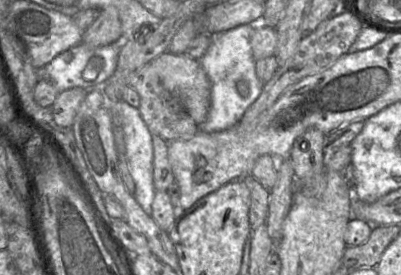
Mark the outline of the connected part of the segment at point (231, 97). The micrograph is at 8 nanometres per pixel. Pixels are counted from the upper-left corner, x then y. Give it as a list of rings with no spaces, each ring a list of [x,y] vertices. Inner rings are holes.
[[[243,24],[211,36],[211,44],[199,60],[211,85],[210,107],[206,120],[198,125],[199,131],[206,133],[220,132],[237,125],[245,111],[260,96],[263,84],[256,75],[256,60],[253,57],[250,38],[256,24]],[[238,81],[248,83],[248,94],[242,95],[236,86]]]

